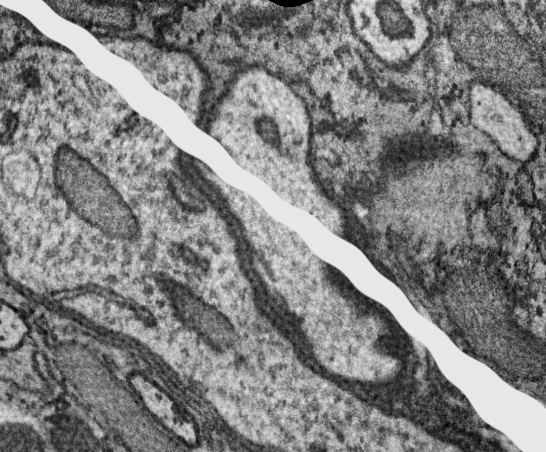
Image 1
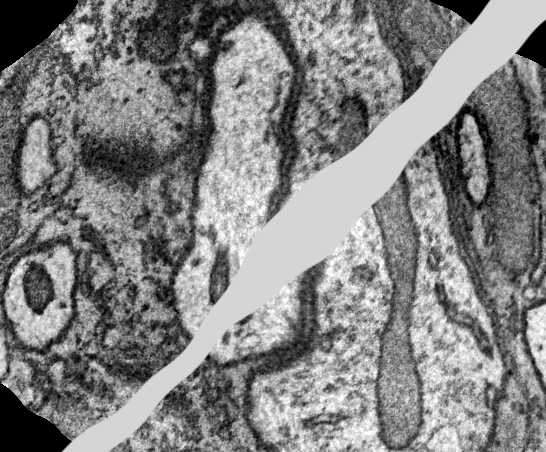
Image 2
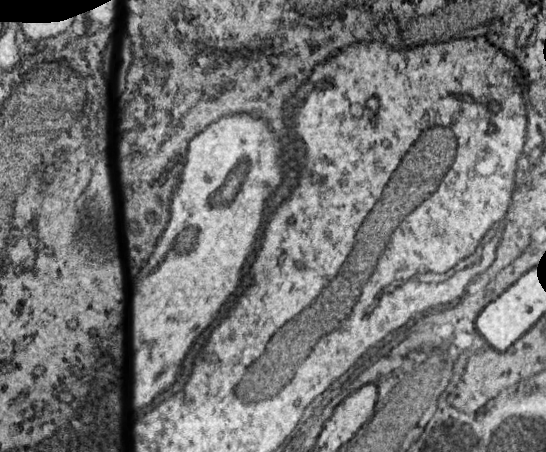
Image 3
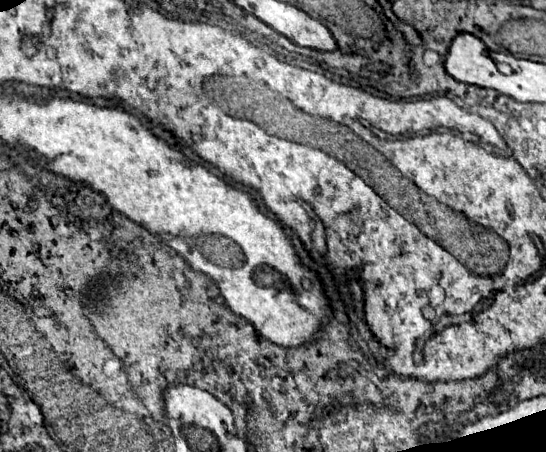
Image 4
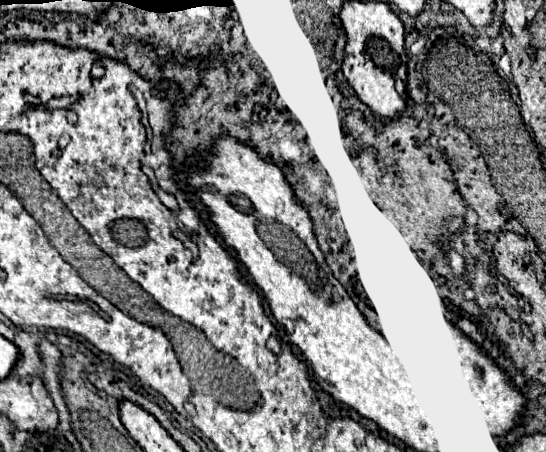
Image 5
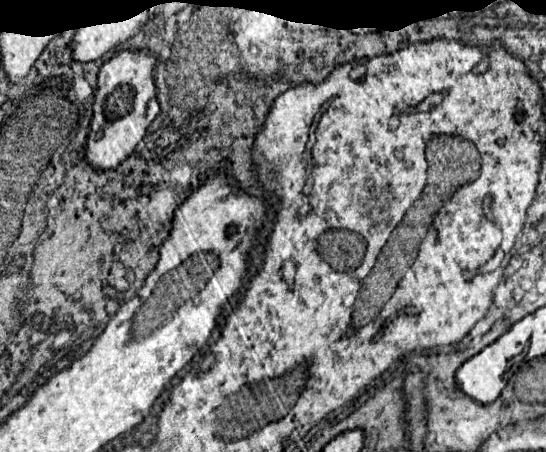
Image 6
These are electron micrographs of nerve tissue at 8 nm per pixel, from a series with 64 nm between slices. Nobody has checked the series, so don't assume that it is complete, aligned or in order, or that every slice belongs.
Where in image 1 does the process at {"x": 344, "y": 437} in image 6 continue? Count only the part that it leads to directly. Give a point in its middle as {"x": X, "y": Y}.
{"x": 162, "y": 407}

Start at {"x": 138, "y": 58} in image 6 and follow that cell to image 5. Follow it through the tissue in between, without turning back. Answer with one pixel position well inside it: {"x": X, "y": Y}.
{"x": 375, "y": 64}

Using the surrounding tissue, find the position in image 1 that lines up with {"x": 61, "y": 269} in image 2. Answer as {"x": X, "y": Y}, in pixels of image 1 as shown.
{"x": 393, "y": 56}

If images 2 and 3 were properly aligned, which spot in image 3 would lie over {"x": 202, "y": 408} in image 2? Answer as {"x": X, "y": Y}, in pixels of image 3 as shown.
{"x": 275, "y": 58}

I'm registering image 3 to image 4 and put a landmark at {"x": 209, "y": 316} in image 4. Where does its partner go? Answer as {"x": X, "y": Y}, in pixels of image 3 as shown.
{"x": 141, "y": 188}

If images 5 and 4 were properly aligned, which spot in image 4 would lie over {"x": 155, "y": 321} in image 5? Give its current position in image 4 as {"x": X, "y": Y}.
{"x": 318, "y": 129}

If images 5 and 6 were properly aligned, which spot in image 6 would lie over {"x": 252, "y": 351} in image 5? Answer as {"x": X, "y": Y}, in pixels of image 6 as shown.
{"x": 234, "y": 377}

